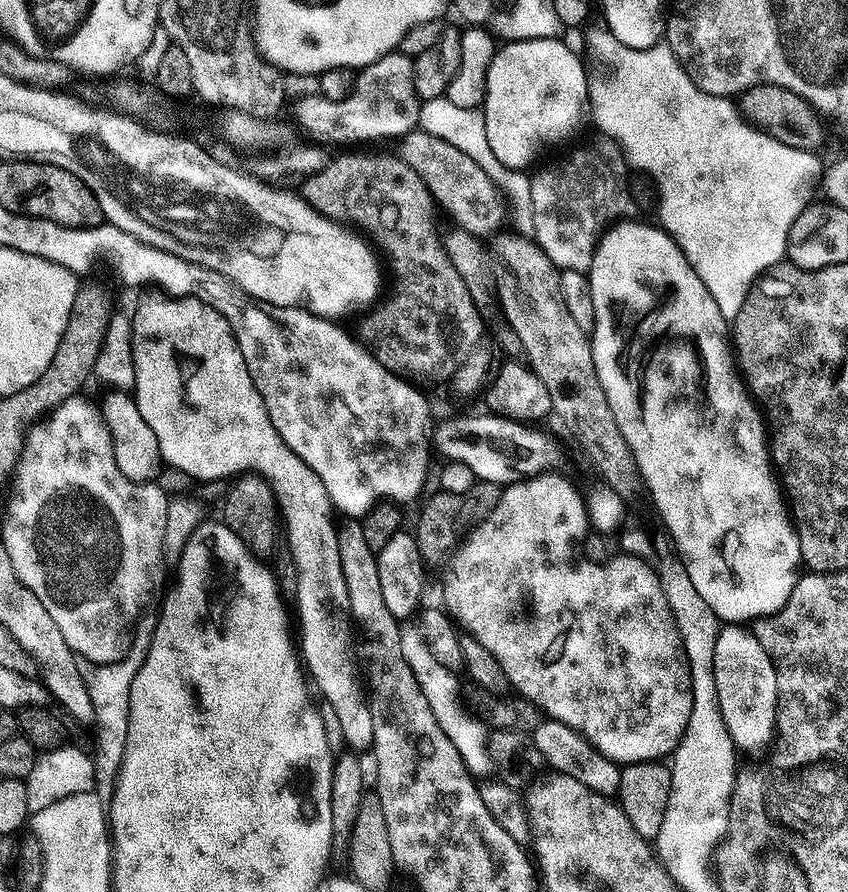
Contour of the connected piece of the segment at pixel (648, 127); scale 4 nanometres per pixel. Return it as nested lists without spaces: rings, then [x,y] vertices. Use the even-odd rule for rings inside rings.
[[[601,30],[601,32],[596,32],[589,38],[588,44],[614,71],[620,72],[617,76],[606,77],[597,88],[595,85],[591,89],[590,116],[596,119],[597,126],[613,140],[609,141],[615,145],[621,157],[631,167],[632,164],[636,167],[635,171],[637,173],[646,175],[651,180],[656,181],[658,213],[660,212],[659,227],[663,228],[675,244],[683,250],[686,262],[690,262],[694,274],[698,274],[698,278],[702,278],[702,286],[706,286],[706,290],[710,290],[710,298],[714,298],[722,318],[731,322],[734,318],[738,318],[738,310],[742,310],[742,302],[746,302],[746,294],[752,289],[752,285],[756,283],[757,279],[763,276],[769,268],[773,268],[775,264],[781,263],[785,259],[788,251],[790,226],[794,226],[794,218],[798,218],[798,214],[806,206],[805,201],[800,201],[800,188],[806,187],[815,176],[817,179],[822,172],[822,163],[820,164],[819,158],[816,157],[819,155],[815,151],[807,152],[801,148],[786,146],[782,142],[770,138],[763,128],[758,128],[755,124],[749,123],[745,119],[744,113],[729,97],[706,94],[706,90],[698,87],[690,78],[690,74],[686,74],[686,70],[680,65],[678,58],[666,42],[658,43],[653,48],[647,48],[646,50],[634,50],[615,40],[611,32]]]

